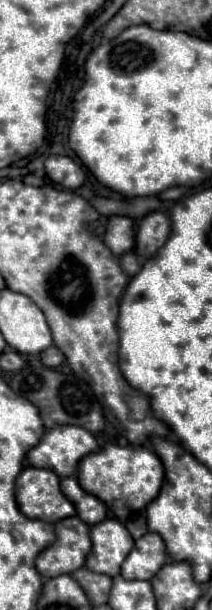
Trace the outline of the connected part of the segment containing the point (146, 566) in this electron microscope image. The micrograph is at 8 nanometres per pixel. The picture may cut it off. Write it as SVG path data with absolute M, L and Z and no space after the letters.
M147 533L135 541L133 551L121 565L121 575L125 579L149 581L165 563L167 563L167 553L161 535Z

